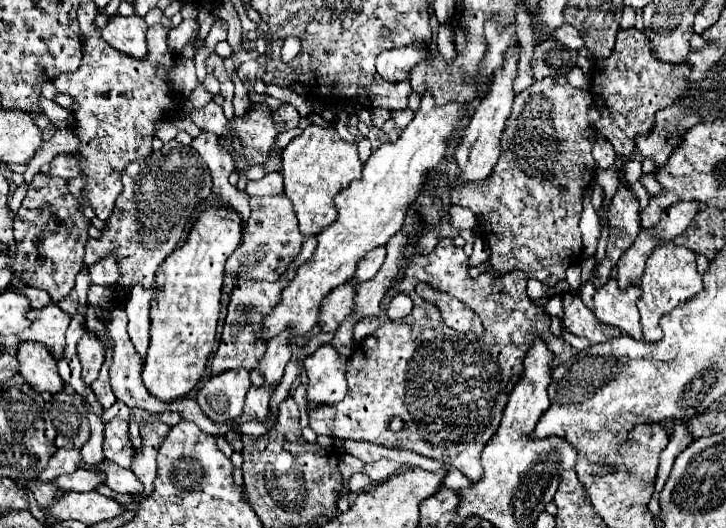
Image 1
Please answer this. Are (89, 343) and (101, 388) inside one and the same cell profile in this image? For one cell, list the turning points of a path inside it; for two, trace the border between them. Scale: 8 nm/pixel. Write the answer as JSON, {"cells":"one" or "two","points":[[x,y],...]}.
{"cells":"two","points":[[89,386],[92,382],[95,382],[95,379],[98,377],[100,368],[102,368],[106,361],[106,352],[110,350]]}

